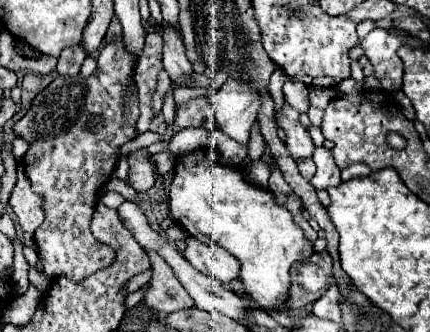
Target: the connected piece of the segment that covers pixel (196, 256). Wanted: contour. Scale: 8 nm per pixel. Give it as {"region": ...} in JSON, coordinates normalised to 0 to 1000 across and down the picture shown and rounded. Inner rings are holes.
{"region":[[[435,708],[430,726],[435,726],[435,750],[426,756],[426,768],[458,816],[505,840],[519,858],[551,840],[556,786],[537,762],[444,708]]]}

